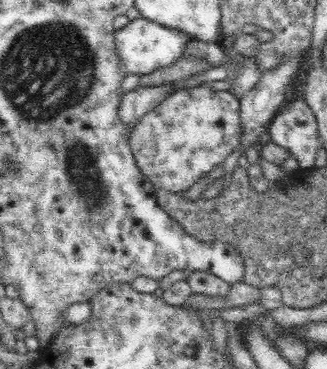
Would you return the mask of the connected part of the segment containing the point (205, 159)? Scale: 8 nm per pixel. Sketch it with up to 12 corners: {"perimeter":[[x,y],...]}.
{"perimeter":[[175,92],[131,132],[155,187],[188,191],[242,141],[240,102]]}

